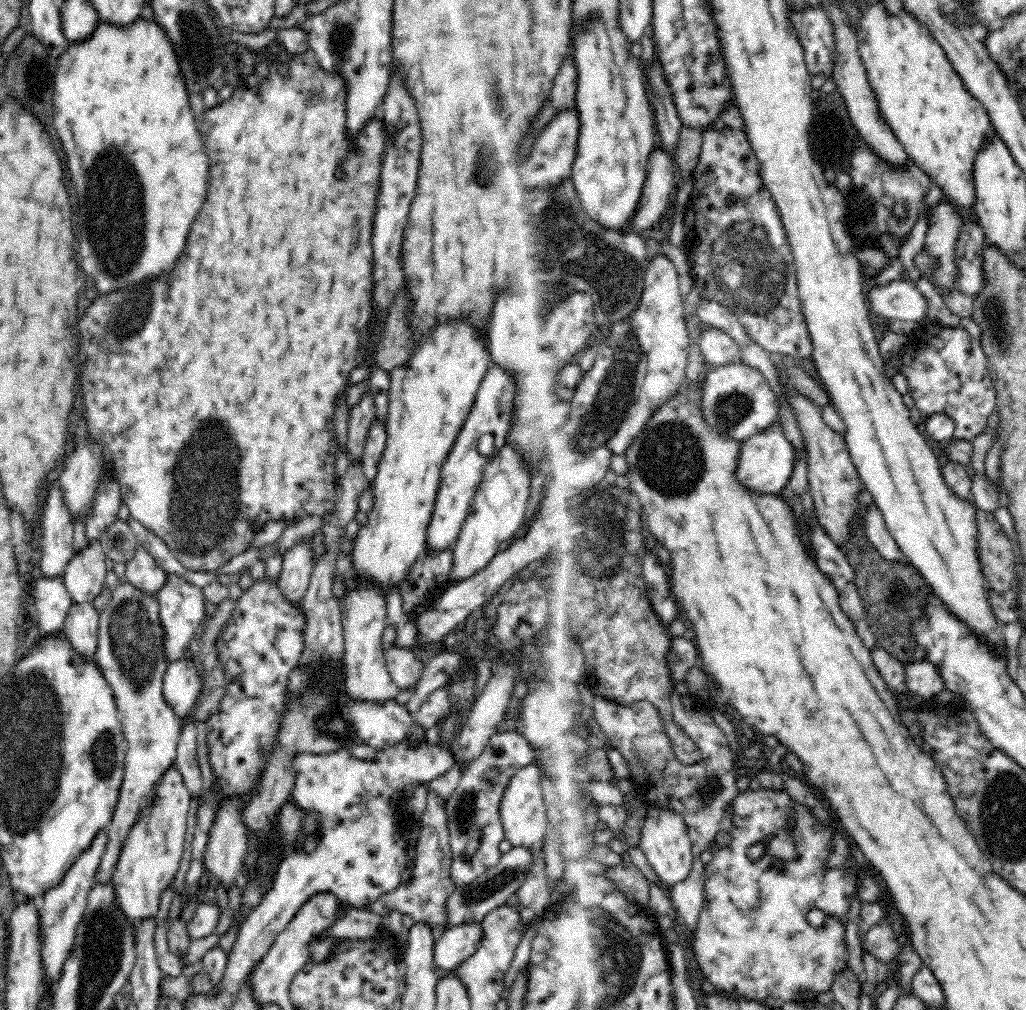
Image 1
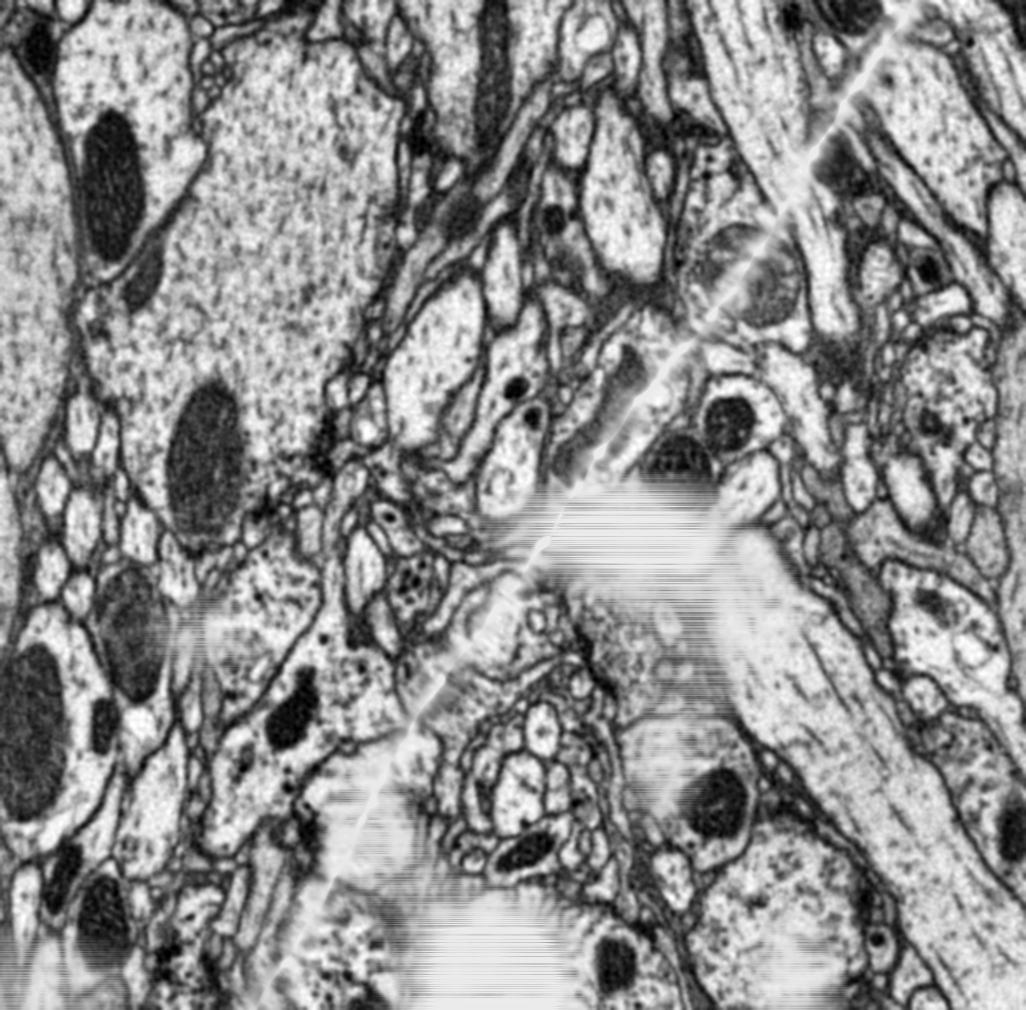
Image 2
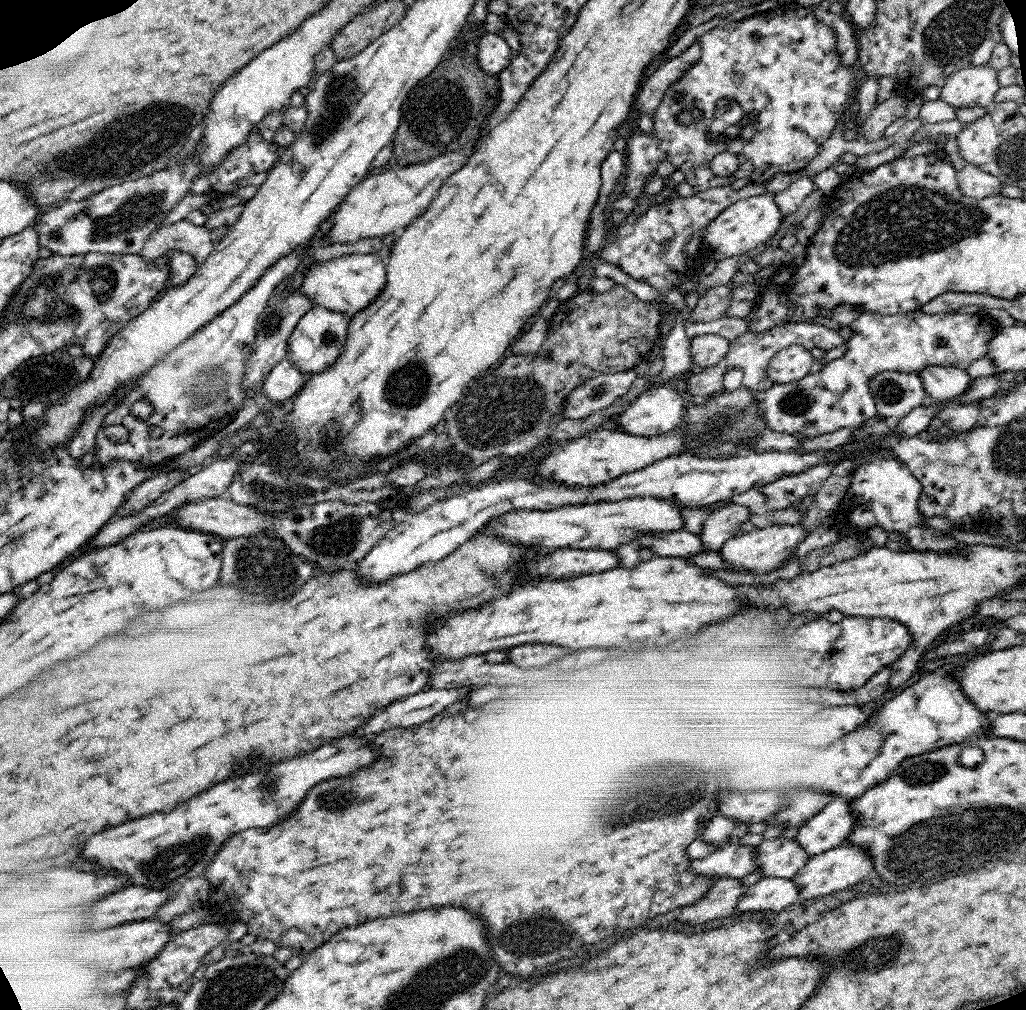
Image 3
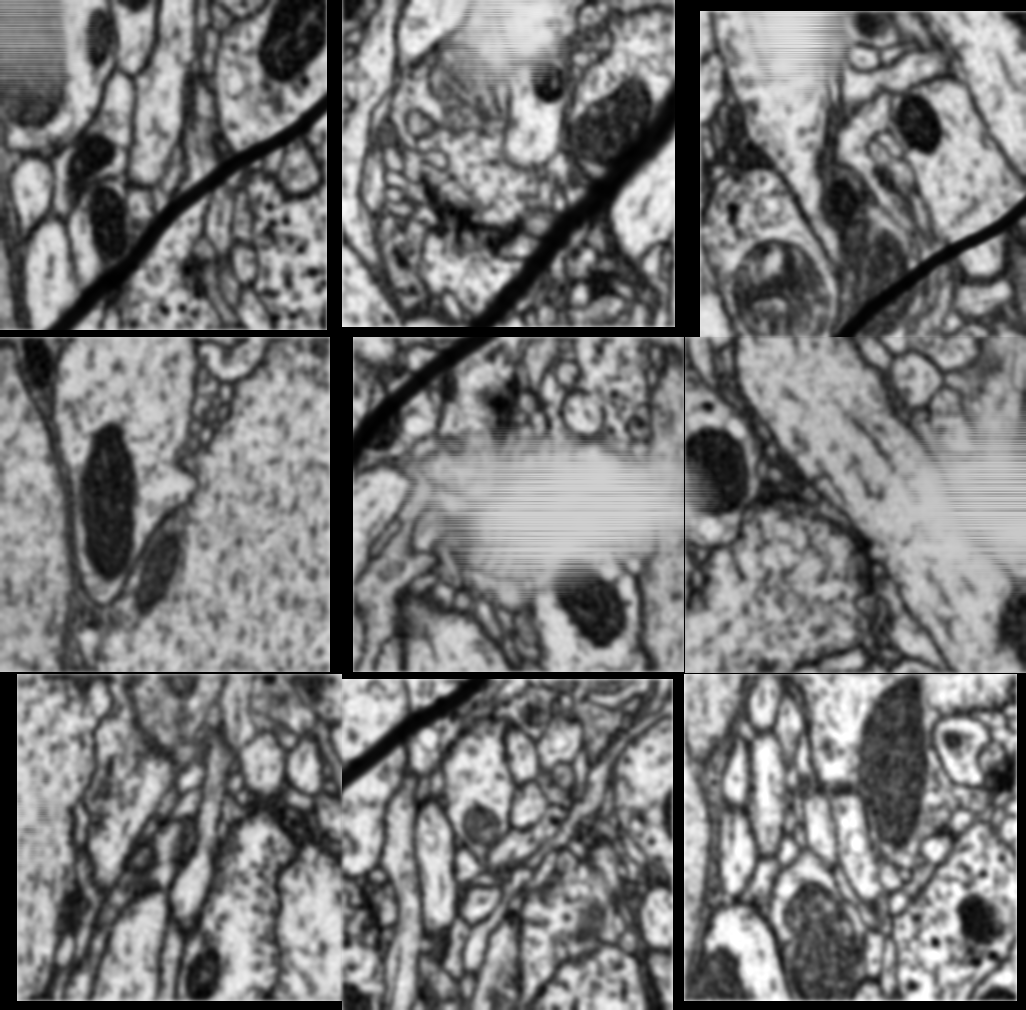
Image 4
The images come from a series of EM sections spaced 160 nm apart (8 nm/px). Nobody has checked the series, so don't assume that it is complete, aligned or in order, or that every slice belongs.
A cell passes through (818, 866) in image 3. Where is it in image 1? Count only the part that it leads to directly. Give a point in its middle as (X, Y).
(51, 599)

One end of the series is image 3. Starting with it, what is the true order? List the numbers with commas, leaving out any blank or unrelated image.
3, 1, 2, 4

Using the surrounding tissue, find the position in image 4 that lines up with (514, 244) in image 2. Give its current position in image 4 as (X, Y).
(196, 909)

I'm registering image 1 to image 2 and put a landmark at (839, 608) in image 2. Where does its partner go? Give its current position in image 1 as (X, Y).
(835, 603)

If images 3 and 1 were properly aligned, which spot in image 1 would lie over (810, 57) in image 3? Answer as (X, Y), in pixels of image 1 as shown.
(790, 955)

